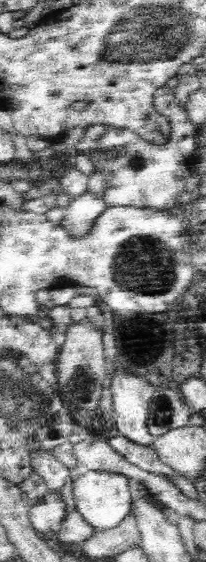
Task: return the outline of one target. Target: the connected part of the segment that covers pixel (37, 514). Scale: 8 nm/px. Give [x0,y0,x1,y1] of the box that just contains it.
[29,493,67,533]

